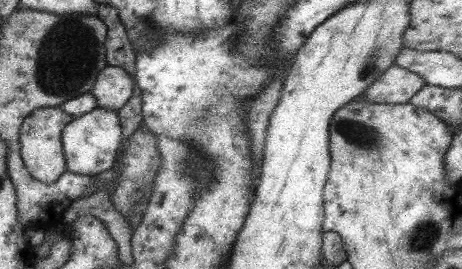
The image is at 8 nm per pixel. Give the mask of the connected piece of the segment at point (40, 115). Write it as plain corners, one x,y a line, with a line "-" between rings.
41,107
31,112
21,123
19,129
20,159
33,179
41,183
53,183
66,171
60,133
72,119
71,115
60,111
58,107

